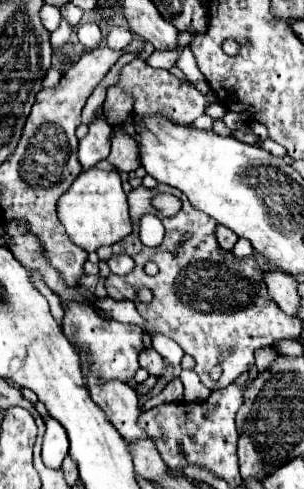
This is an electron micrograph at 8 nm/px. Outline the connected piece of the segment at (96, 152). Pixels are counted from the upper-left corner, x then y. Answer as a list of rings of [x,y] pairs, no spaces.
[[[99,112],[89,124],[89,134],[79,140],[79,162],[83,168],[93,168],[99,160],[105,160],[109,156],[113,134],[115,128],[107,122],[105,114]]]

